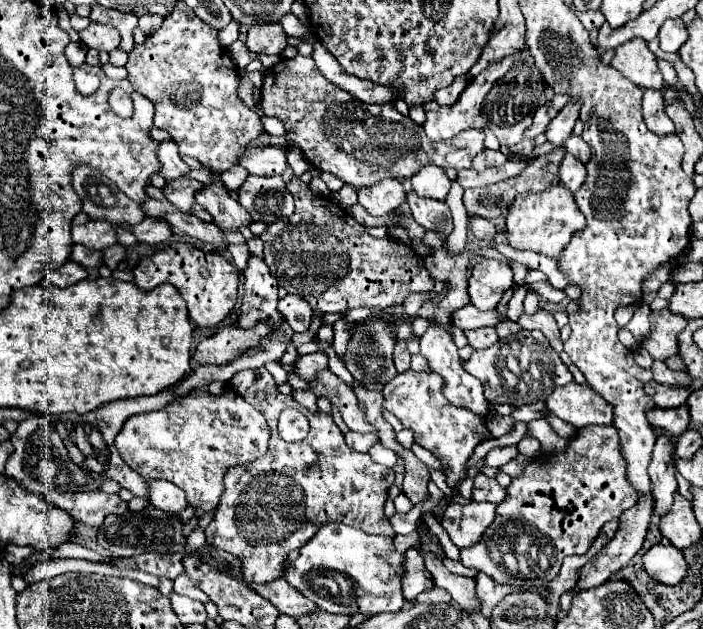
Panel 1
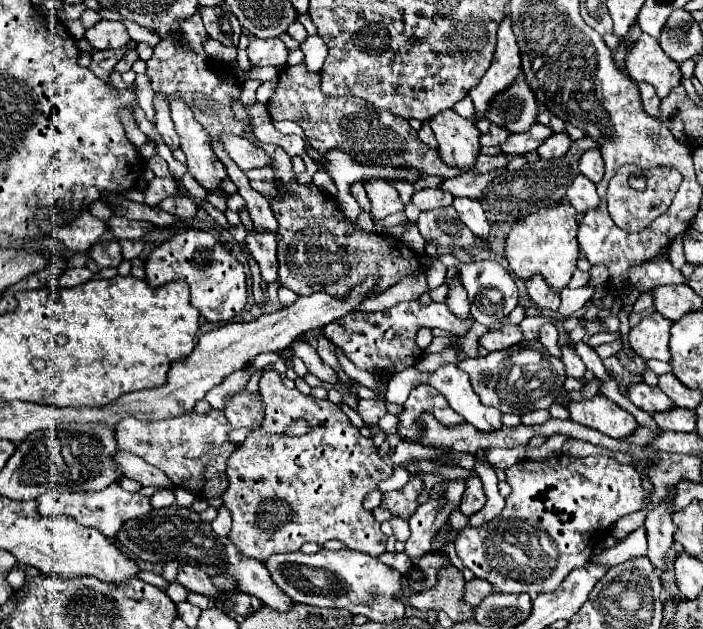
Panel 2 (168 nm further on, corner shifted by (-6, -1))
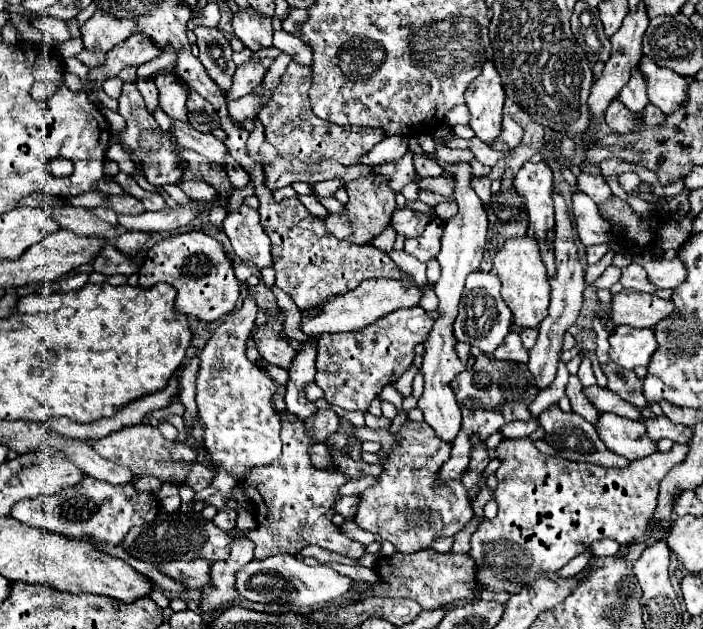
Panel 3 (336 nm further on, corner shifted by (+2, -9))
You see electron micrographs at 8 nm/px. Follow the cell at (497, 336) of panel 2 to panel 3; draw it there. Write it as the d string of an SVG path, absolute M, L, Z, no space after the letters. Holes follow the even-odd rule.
M508 332L508 336L504 338L502 346L496 348L494 352L496 360L508 360L508 362L516 362L516 364L526 364L528 362L528 350L524 348L518 332Z

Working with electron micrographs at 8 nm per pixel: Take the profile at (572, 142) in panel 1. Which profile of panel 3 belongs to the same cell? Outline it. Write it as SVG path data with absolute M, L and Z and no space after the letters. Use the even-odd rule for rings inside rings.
M580 174L578 178L578 186L584 194L588 194L596 204L602 204L606 200L610 200L614 194L610 190L610 186L600 178L600 176L590 176L590 174Z

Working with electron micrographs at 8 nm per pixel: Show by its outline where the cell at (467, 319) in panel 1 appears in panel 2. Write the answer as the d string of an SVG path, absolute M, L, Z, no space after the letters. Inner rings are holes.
M402 302L390 310L384 312L352 312L352 316L344 316L344 320L334 320L324 328L324 336L330 338L336 346L340 346L346 356L352 360L356 368L362 370L376 370L382 368L386 372L400 372L412 364L416 364L422 356L422 350L416 346L416 332L420 328L442 328L448 334L466 334L470 326L474 324L474 318L468 316L468 320L460 320L458 316L452 316L446 304L432 302L430 306L422 306L416 302Z

